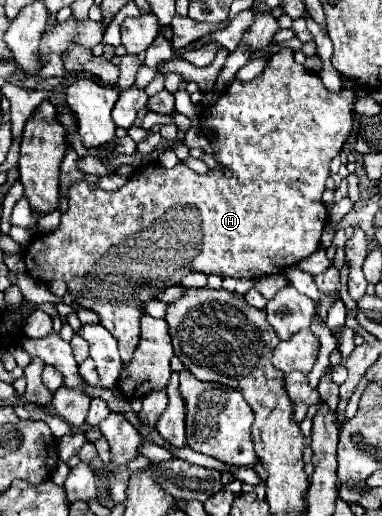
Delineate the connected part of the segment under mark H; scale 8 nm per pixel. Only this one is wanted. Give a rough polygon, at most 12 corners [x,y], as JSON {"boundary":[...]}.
{"boundary":[[283,48],[201,124],[205,176],[69,188],[27,274],[65,280],[129,362],[191,272],[319,248],[355,90]]}

